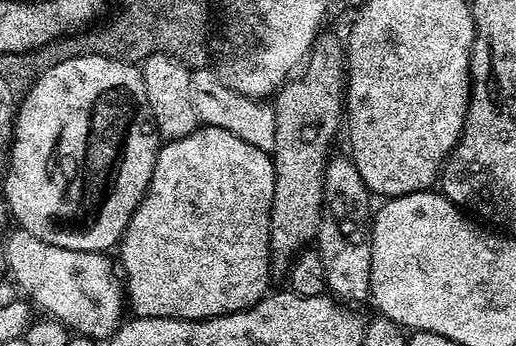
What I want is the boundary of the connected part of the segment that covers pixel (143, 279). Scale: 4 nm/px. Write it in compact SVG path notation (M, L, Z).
M201 124L190 135L177 141L161 144L156 155L154 175L148 184L142 203L134 211L130 223L118 246L118 269L122 274L122 284L126 290L126 305L138 317L178 317L181 321L203 321L206 317L221 317L227 313L237 313L256 305L263 297L268 296L274 274L272 248L270 247L270 211L274 199L274 167L269 152L246 143L246 139L238 139L238 135L230 135L230 131L222 131L222 127Z

